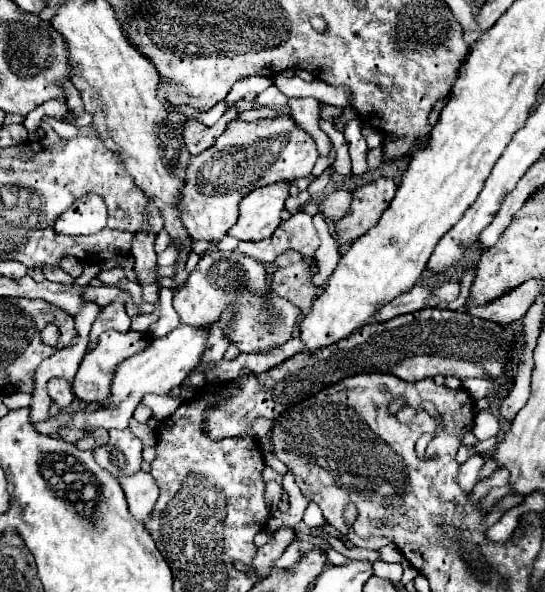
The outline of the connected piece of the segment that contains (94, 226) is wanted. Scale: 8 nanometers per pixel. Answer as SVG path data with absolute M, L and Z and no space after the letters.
M94 194L78 198L54 224L58 234L96 234L106 226L104 200Z

